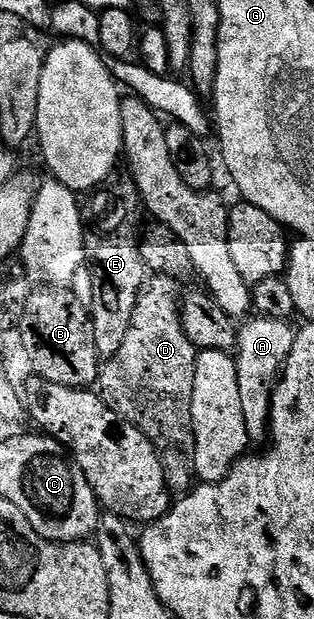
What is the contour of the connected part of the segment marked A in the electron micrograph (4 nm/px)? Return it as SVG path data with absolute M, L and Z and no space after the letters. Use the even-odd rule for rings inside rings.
M261 315L251 316L245 324L238 330L236 350L240 405L244 407L244 425L251 442L258 443L262 440L265 442L269 438L274 391L278 388L279 380L285 370L286 360L292 355L296 329L290 321L281 321Z

